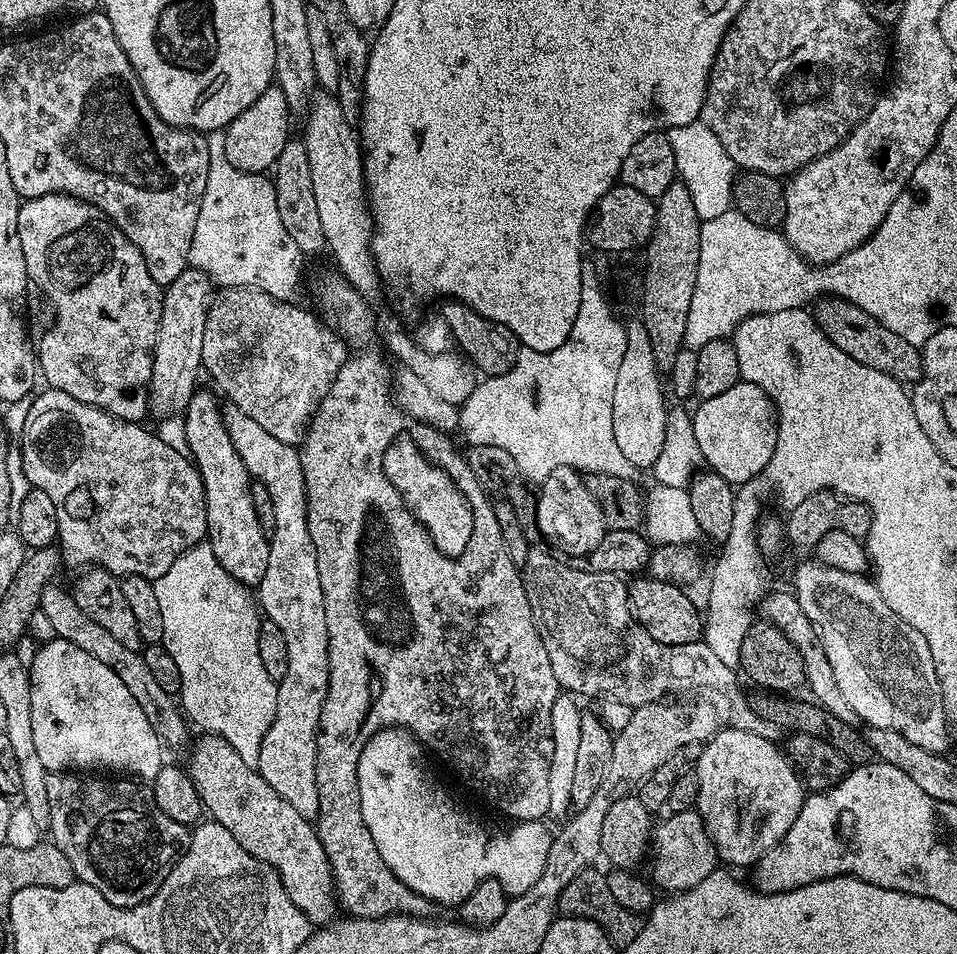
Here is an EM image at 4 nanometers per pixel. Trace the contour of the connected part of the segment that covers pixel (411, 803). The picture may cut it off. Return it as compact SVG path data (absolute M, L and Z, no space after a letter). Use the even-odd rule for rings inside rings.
M404 726L383 728L378 734L366 742L362 750L362 758L358 758L358 794L362 802L362 818L366 822L366 830L370 830L370 838L374 838L374 846L378 846L378 854L382 854L382 862L398 874L410 890L425 896L433 905L463 905L478 885L496 880L504 888L509 897L521 896L534 882L542 870L546 870L546 858L550 854L553 829L547 828L544 820L521 820L509 823L509 828L495 832L487 828L480 820L475 820L446 789L440 780L428 769L424 761L425 749L419 740Z

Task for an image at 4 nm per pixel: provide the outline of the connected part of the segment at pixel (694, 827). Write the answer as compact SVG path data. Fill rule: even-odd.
M695 810L672 812L661 824L659 821L653 827L650 837L650 860L651 856L651 883L657 889L665 888L665 893L668 894L687 892L688 889L698 886L702 878L706 878L718 868L716 843L708 835L704 820Z

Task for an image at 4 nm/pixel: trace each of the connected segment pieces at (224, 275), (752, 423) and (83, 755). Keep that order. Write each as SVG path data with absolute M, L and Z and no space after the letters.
M225 129L206 134L210 155L210 174L206 174L206 194L202 194L202 206L198 210L198 226L194 226L194 242L190 242L190 258L188 259L188 263L191 267L207 273L209 279L215 285L223 286L225 289L256 288L258 291L270 294L279 300L292 300L295 297L296 287L300 284L300 260L302 260L302 253L298 250L298 242L294 242L294 238L290 238L290 234L286 234L286 226L282 226L282 218L278 215L276 185L267 175L261 173L243 173L242 170L234 168L226 160L225 134Z
M740 381L725 390L722 394L716 394L713 398L701 401L698 408L693 411L692 425L694 436L698 441L701 459L711 471L726 479L733 486L744 486L752 478L760 476L774 450L779 447L779 425L776 415L776 406L766 395L765 391L756 383Z
M52 638L49 644L42 645L33 654L28 677L34 747L38 750L38 758L44 768L49 772L113 768L116 771L113 773L127 774L144 782L155 780L158 770L166 763L161 738L154 730L154 726L150 726L146 714L142 714L142 706L134 702L134 694L126 690L122 678L118 678L118 674L114 674L110 666L105 666L98 662L98 658L86 654L86 650L78 650L74 642Z

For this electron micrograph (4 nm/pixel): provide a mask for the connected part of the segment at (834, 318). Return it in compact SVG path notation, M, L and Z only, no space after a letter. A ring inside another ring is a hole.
M831 294L817 299L814 304L814 315L818 327L828 335L828 341L842 354L878 370L882 374L892 376L905 386L915 385L916 381L922 378L924 373L924 358L921 349L917 345L906 342L906 338L898 338L878 318L866 314L857 304L848 300L841 300L839 296Z

